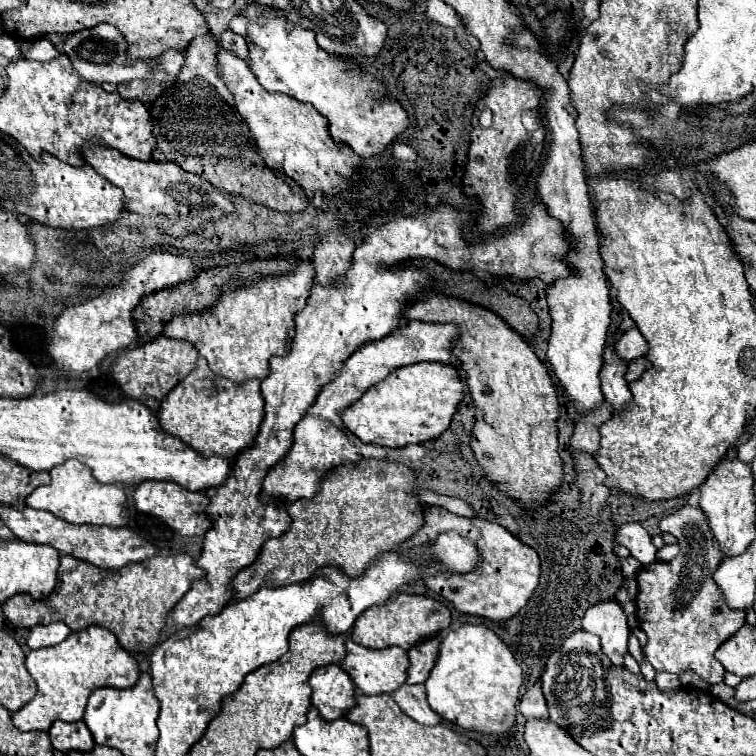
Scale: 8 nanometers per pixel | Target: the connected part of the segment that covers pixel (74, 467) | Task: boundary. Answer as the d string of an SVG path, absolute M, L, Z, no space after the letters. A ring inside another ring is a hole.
M67 461L49 471L51 483L45 487L37 487L29 497L27 505L33 509L43 509L61 517L69 523L77 525L109 525L109 527L125 527L127 525L127 497L123 489L117 485L101 485L95 481L91 471L77 461Z

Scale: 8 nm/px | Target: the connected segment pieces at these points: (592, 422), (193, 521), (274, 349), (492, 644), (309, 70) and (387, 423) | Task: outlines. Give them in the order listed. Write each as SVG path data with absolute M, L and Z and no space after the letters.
M605 399L601 401L601 407L597 411L589 411L589 415L583 415L573 431L571 437L571 447L573 449L583 449L587 453L595 453L599 449L599 427L609 421L613 411L609 411L609 403Z
M143 481L141 485L135 487L133 499L135 499L137 511L163 519L171 529L179 531L181 535L187 535L187 537L205 535L211 529L211 519L205 513L209 501L199 491L193 493L193 491L179 487L177 483L169 483L169 481Z
M301 255L297 261L299 261L297 267L283 277L261 279L249 287L241 287L237 291L225 291L219 303L203 315L185 315L171 319L165 327L165 335L173 339L189 341L199 351L199 355L207 359L207 365L213 373L227 377L237 385L249 379L265 379L269 375L269 359L275 355L287 355L291 351L291 341L295 335L295 315L305 307L305 301L313 287L315 269L311 259Z
M461 625L455 631L443 633L439 659L425 681L425 689L429 707L441 719L465 731L501 735L515 725L521 683L521 667L509 647L491 629L483 625Z
M247 5L247 9L243 11L245 17L255 19L259 15L267 17L267 27L259 27L255 23L251 23L249 31L247 31L247 41L249 41L249 59L251 59L251 71L255 73L257 81L269 91L269 93L283 93L289 95L301 103L311 103L327 121L329 121L329 131L333 135L333 139L337 139L337 143L345 143L349 145L359 157L369 159L369 157L377 157L381 153L385 153L385 149L409 127L409 117L407 111L393 99L393 95L389 93L387 85L377 79L375 75L369 73L361 73L361 69L349 61L343 61L337 55L331 55L327 51L323 51L317 41L315 41L315 33L311 29L303 29L303 27L295 27L295 29L287 29L287 21L285 15L281 11L273 13L277 17L271 17L269 13L261 13L255 5Z
M415 363L395 369L387 375L385 381L369 387L363 397L345 409L343 423L345 427L355 433L363 443L375 443L381 447L405 447L409 443L425 443L431 439L437 439L451 423L453 413L459 409L459 403L465 395L465 383L459 377L457 367L453 365L441 365L441 363Z

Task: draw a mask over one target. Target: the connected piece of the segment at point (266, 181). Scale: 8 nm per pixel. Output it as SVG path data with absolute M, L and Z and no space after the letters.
M213 35L193 39L185 51L185 65L177 81L165 91L165 95L149 105L149 111L155 119L155 161L177 163L183 171L207 179L213 187L225 193L243 195L257 205L265 205L281 213L299 213L307 209L307 193L281 171L265 167L259 157L253 135L235 109L233 95L225 87L221 71L217 69L217 43Z

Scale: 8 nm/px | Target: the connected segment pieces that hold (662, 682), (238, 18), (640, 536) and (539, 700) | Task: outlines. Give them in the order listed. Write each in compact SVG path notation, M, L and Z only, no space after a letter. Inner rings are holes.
M657 671L655 683L659 685L659 689L675 689L675 687L681 685L677 675L675 673L667 673L667 671Z
M235 15L235 17L229 21L229 31L233 31L233 33L245 37L247 25L249 25L249 19L245 19L243 15Z
M629 523L623 525L615 531L615 541L623 547L627 547L631 551L631 555L635 559L639 559L643 565L649 565L651 561L655 561L655 545L651 543L649 533L639 525L639 523Z
M535 681L533 685L527 687L527 693L521 697L521 705L519 711L525 717L539 717L539 719L549 719L549 711L547 711L547 703L541 691L541 683Z

